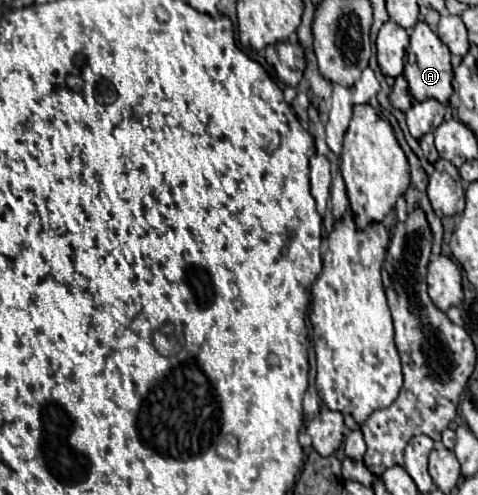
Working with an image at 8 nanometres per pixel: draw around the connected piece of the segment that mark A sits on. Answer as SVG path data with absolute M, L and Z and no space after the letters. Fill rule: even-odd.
M416 22L416 26L410 32L410 50L408 60L404 66L404 78L410 84L412 96L422 102L426 98L436 98L440 102L448 102L452 96L452 66L450 66L450 50L440 40L440 36L424 22Z

